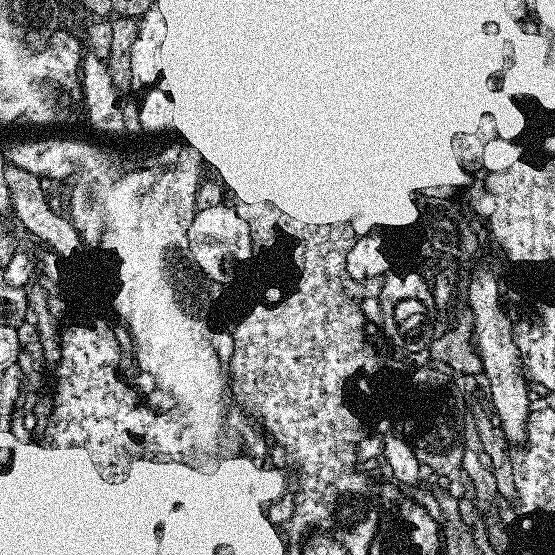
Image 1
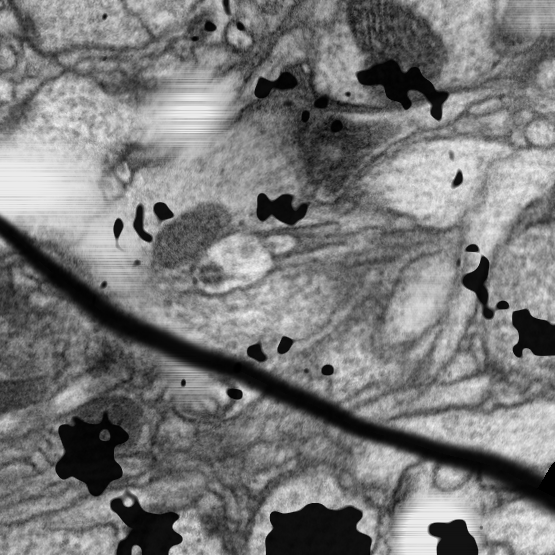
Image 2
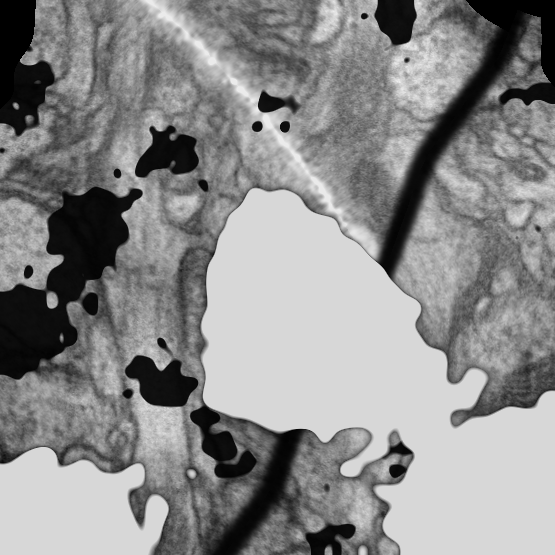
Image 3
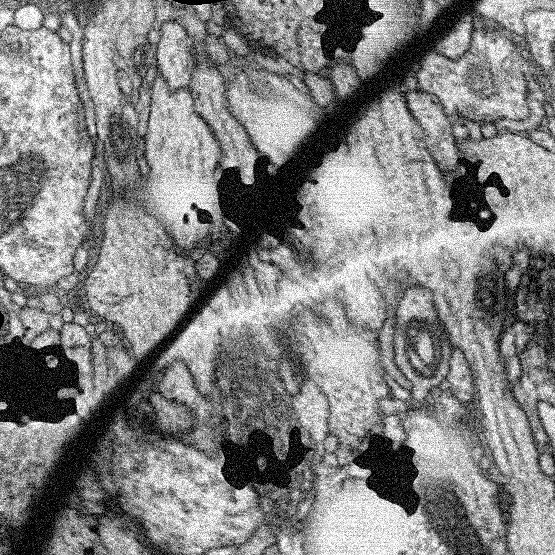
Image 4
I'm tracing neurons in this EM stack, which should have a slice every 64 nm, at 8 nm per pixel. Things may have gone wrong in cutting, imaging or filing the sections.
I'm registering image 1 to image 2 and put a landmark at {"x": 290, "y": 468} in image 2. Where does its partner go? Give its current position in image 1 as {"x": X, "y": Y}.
{"x": 478, "y": 229}

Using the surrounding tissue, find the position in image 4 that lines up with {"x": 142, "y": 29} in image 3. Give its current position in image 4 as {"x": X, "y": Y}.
{"x": 506, "y": 466}

